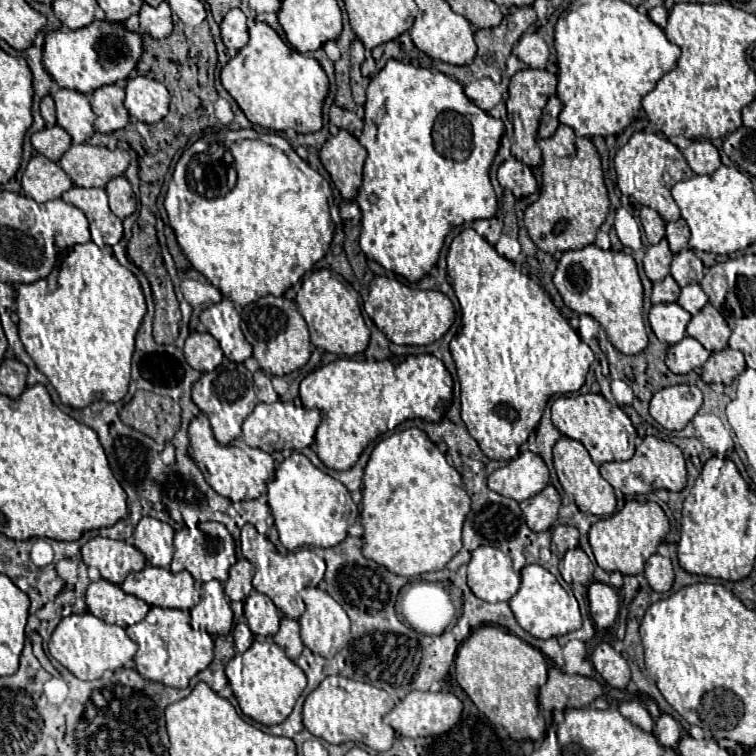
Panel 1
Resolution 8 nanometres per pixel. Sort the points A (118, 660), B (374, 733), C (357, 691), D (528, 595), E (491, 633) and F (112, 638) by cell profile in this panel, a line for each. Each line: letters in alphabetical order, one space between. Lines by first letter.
A F
B C
D
E

